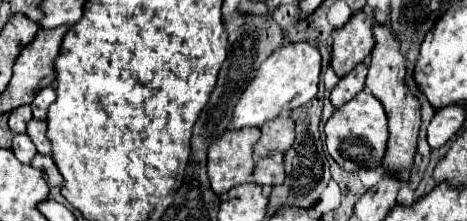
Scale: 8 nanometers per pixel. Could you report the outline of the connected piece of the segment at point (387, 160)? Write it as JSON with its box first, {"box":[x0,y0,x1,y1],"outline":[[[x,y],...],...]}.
{"box":[366,25,420,173],"outline":[[[374,25],[374,37],[376,37],[376,47],[370,55],[372,59],[368,67],[366,87],[372,91],[376,99],[380,99],[388,115],[390,139],[388,139],[388,151],[384,157],[384,169],[402,173],[412,167],[416,141],[418,141],[418,127],[420,127],[420,101],[406,85],[406,55],[400,51],[398,37],[394,37],[392,29],[384,25]]]}

